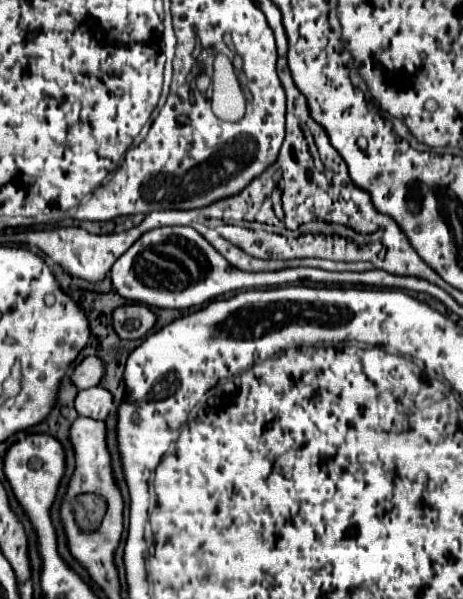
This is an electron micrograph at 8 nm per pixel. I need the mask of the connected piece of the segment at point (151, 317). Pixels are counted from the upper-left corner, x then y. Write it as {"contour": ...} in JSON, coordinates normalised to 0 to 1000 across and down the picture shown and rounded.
{"contour":[[[268,508],[242,521],[242,544],[263,568],[307,564],[337,538],[337,524],[307,508]]]}

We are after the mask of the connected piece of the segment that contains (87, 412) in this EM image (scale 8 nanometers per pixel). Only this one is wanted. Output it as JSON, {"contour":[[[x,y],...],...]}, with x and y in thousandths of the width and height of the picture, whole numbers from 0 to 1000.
{"contour":[[[216,644],[173,651],[160,664],[160,681],[173,694],[190,694],[203,701],[225,701],[238,688],[242,658]]]}

